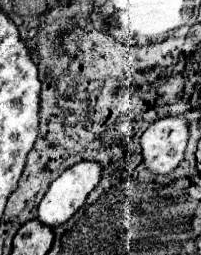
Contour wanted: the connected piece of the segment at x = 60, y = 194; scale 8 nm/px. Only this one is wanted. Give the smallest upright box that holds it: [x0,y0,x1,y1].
[38,160,102,228]

